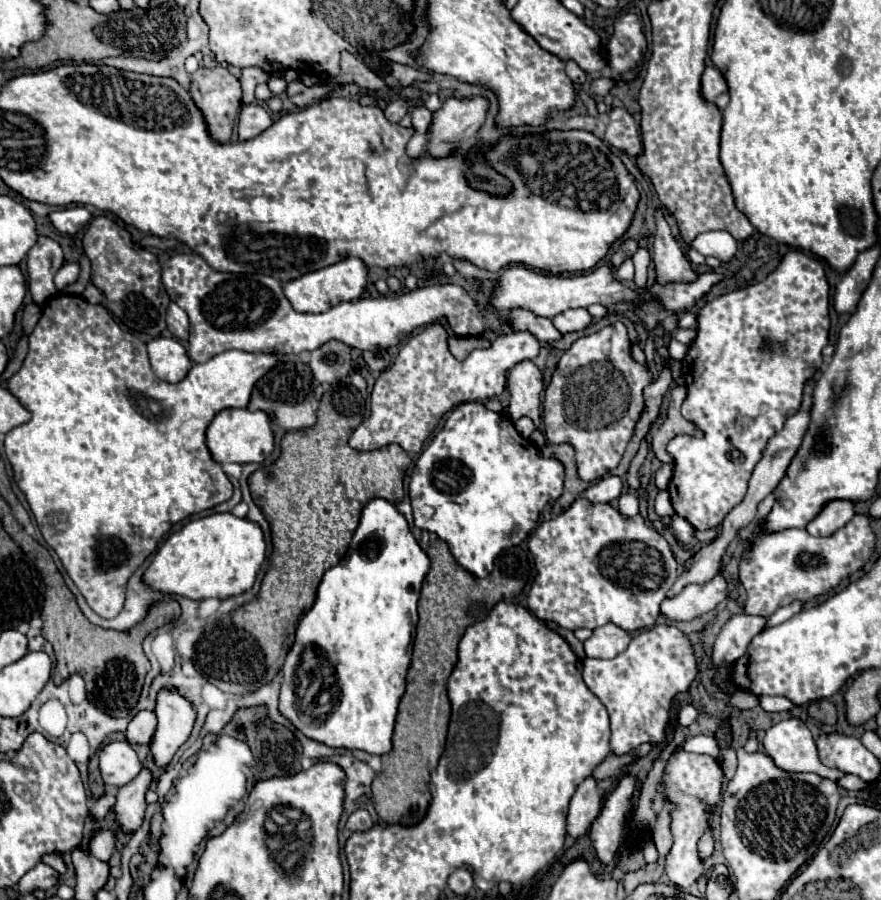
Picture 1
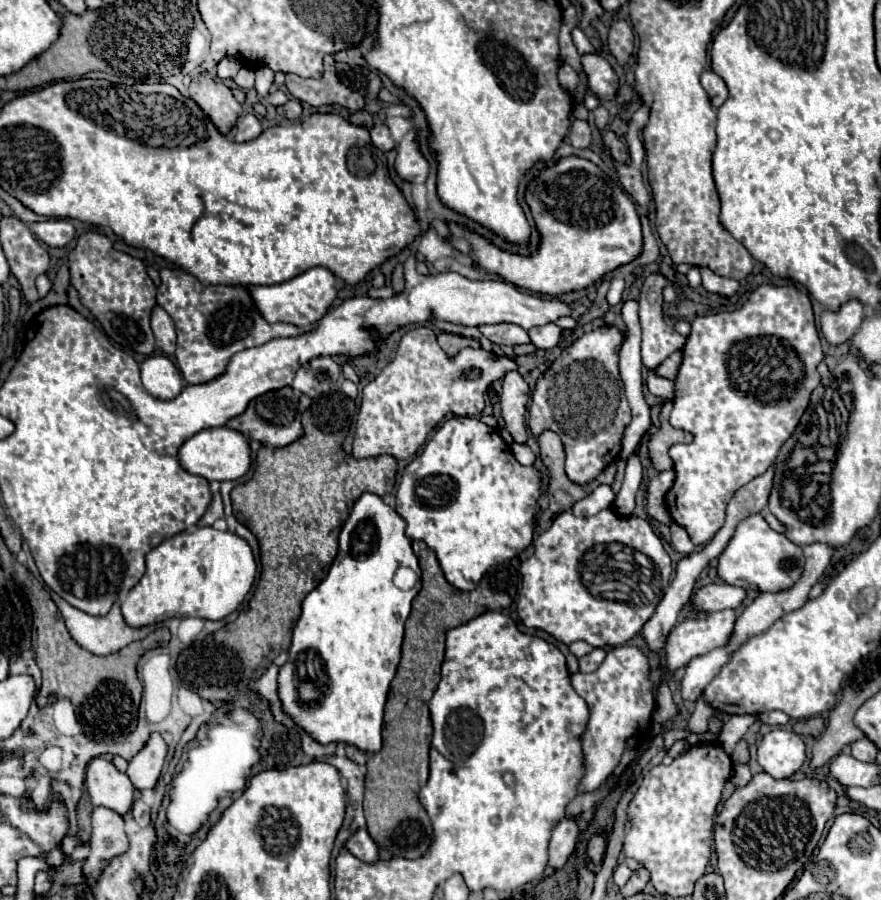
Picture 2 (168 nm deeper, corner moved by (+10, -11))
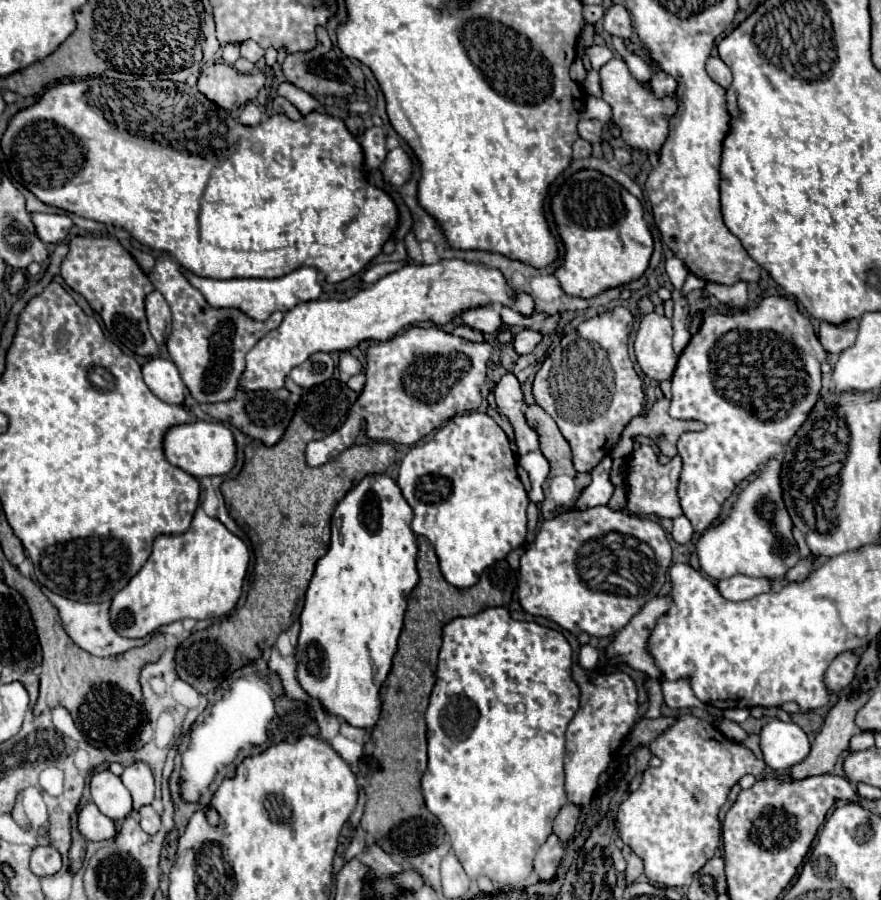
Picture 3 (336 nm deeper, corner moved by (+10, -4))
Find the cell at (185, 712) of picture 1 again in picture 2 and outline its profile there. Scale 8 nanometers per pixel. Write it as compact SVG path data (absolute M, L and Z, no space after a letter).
M152 732L144 748L128 762L128 778L138 790L154 788L166 760L168 744L160 732Z

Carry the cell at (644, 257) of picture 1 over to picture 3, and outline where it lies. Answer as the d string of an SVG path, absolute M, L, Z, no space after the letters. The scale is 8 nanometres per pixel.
M660 397L654 401L652 409L648 413L642 413L638 417L634 417L624 433L620 435L620 441L614 445L610 457L628 457L630 453L630 439L636 435L646 435L650 437L664 455L668 457L676 457L676 441L682 433L686 431L702 431L706 425L702 421L680 421L680 419L672 419L668 415L668 405L670 401L666 397Z

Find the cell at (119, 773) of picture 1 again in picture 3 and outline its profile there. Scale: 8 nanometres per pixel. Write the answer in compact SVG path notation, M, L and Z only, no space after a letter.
M98 771L90 781L92 803L112 821L120 821L132 813L132 797L120 777L110 771Z

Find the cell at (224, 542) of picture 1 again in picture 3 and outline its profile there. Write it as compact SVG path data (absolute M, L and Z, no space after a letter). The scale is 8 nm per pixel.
M202 487L200 493L202 493L200 505L196 509L196 515L192 519L190 529L182 535L160 535L160 537L156 537L156 541L152 545L152 555L146 561L146 565L130 579L130 583L122 591L118 591L112 597L110 621L112 621L112 627L116 629L116 633L120 633L122 637L140 639L140 637L154 633L162 625L168 625L168 623L174 623L174 621L180 621L186 617L192 617L192 619L220 617L220 615L230 613L234 609L234 605L238 603L240 593L242 593L242 585L244 585L246 567L250 561L248 547L244 545L244 541L240 537L230 533L218 519L208 517L204 513L202 501L204 501L206 489Z

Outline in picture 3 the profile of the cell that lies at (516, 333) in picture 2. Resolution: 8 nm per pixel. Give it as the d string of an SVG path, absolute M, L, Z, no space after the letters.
M482 305L482 307L474 307L474 309L466 309L460 313L464 325L478 329L482 333L496 333L502 327L502 319L496 313L494 307L490 305Z

